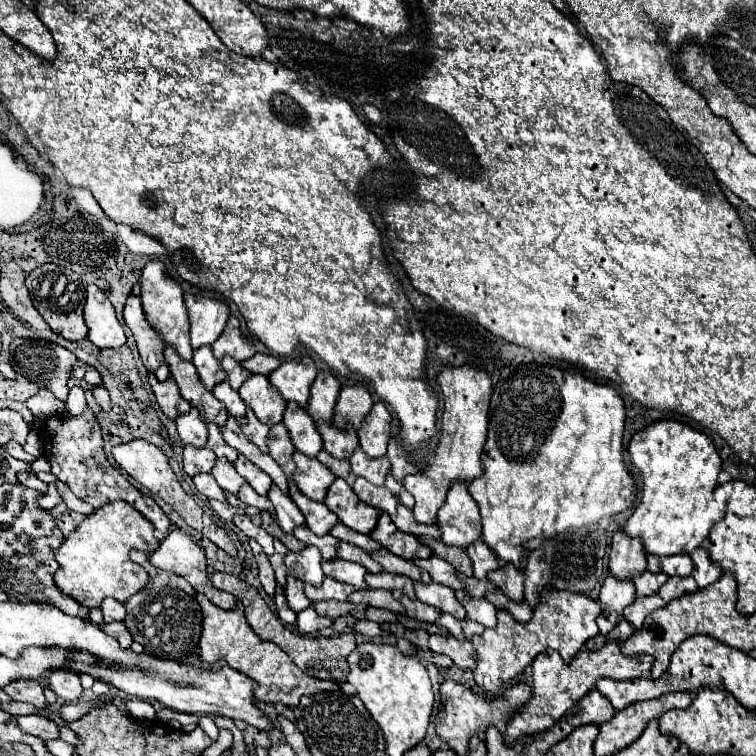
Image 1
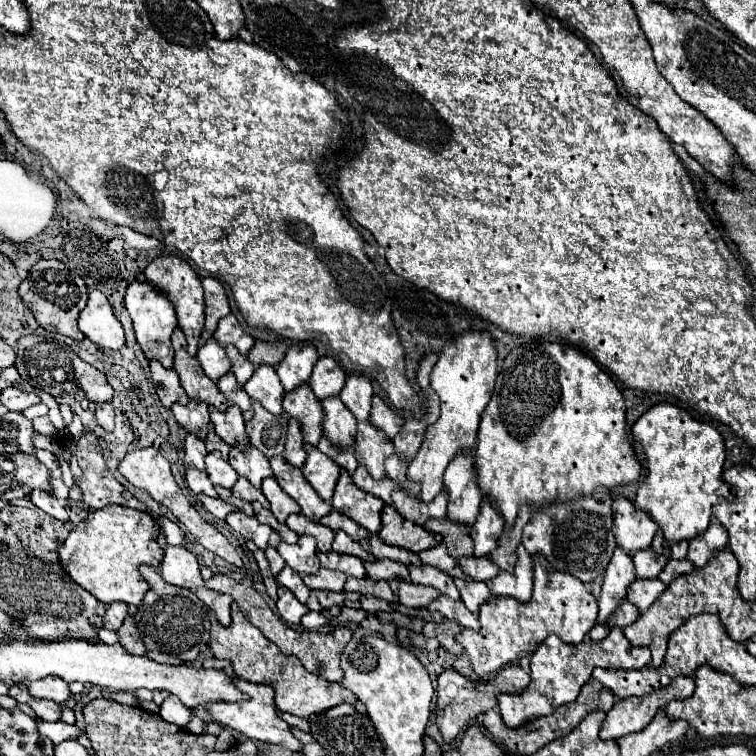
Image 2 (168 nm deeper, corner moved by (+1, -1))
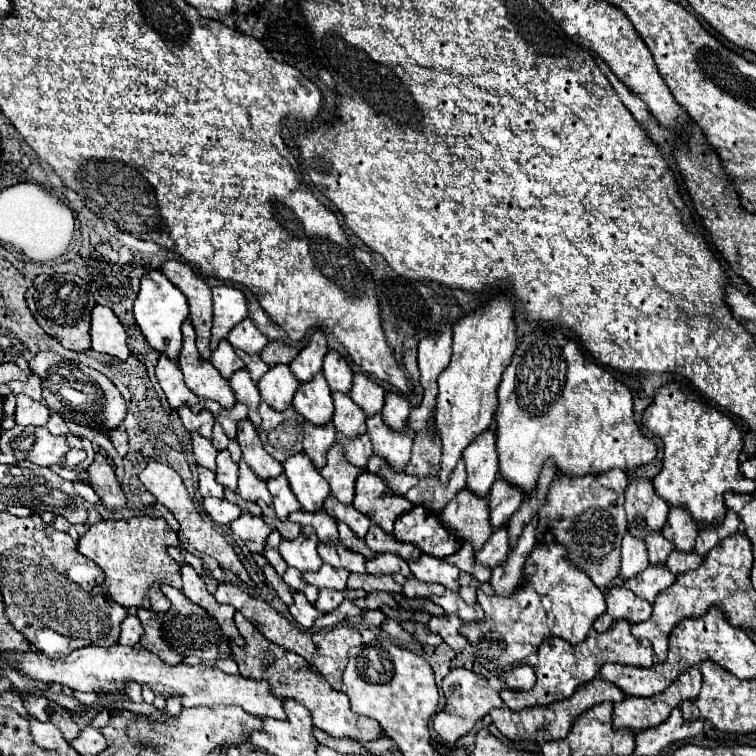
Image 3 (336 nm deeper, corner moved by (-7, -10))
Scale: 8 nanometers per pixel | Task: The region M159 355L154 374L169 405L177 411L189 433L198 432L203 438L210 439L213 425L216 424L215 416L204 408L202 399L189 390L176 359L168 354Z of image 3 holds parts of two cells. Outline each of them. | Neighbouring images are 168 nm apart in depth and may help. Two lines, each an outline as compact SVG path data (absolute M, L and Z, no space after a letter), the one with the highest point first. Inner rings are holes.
M168 354L159 355L154 373L155 379L161 386L171 408L177 411L177 408L181 406L188 406L194 413L198 413L204 408L204 403L185 384L183 373L176 359L170 358Z
M188 406L177 408L177 415L189 433L198 432L203 438L211 438L213 425L216 424L215 416L209 410L202 408L194 413Z

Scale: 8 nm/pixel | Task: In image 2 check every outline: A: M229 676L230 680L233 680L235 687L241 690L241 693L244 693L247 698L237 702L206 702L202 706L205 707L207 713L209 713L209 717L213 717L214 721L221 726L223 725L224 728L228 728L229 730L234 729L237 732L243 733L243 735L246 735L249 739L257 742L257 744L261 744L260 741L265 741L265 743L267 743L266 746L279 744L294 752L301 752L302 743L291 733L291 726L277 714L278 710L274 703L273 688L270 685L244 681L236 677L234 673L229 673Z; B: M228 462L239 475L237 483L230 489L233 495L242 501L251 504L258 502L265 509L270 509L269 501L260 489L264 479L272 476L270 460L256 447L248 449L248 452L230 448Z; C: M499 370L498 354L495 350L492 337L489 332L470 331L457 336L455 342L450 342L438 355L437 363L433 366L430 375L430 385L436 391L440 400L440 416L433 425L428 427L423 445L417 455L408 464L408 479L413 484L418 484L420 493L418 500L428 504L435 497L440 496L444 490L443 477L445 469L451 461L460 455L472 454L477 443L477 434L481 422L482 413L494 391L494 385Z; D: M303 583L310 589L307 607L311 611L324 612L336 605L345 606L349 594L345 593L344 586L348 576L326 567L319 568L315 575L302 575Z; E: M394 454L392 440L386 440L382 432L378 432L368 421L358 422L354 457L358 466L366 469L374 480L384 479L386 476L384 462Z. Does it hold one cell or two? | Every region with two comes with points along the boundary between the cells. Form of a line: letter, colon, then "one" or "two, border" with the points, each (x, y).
A: one
B: two, border (239, 476), (243, 476), (251, 484), (259, 488)
C: one
D: two, border (310, 590), (327, 590), (343, 591)
E: one

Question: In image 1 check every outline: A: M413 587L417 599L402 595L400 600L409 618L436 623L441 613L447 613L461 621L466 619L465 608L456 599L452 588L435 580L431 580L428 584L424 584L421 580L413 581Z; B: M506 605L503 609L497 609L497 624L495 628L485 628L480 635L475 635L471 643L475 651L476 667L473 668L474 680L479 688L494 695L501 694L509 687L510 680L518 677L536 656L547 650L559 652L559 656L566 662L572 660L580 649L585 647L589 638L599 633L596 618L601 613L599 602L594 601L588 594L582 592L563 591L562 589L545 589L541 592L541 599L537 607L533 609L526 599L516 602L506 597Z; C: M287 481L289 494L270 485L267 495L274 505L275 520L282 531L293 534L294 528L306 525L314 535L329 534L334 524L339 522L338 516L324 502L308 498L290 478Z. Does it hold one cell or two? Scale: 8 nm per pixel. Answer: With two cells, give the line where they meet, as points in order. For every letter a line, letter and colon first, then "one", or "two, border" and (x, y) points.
A: two, border (416, 599), (434, 605), (441, 612)
B: two, border (503, 609), (522, 622), (527, 621), (531, 617), (533, 609)
C: two, border (289, 494), (289, 497), (302, 514), (305, 524)

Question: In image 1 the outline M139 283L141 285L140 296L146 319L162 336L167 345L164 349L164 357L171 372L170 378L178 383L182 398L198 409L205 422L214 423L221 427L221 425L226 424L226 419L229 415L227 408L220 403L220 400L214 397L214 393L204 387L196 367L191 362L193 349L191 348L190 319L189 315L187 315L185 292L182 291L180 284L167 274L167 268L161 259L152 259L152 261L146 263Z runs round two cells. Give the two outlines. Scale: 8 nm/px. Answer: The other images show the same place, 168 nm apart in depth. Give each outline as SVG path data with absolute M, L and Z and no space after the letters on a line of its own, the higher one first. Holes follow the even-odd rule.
M152 259L152 261L146 263L139 283L141 285L142 305L148 322L162 336L166 345L174 346L183 360L192 361L193 349L191 348L190 339L190 319L189 315L187 315L185 292L182 291L180 284L167 274L167 268L161 259Z
M172 345L165 346L164 357L171 372L170 378L178 383L182 398L198 409L205 422L218 427L226 424L229 415L227 408L204 387L193 362L183 360Z

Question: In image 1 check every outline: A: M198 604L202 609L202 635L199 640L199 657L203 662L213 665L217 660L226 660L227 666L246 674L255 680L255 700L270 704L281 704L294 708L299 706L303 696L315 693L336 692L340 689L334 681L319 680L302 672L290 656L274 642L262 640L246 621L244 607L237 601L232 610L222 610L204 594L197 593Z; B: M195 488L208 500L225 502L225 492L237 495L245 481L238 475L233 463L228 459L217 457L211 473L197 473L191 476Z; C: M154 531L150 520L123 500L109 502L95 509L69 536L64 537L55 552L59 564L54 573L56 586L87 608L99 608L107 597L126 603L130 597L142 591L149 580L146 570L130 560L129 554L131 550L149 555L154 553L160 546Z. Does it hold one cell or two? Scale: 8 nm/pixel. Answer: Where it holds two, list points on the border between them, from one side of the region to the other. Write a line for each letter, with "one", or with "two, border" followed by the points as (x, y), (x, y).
A: one
B: two, border (211, 473), (217, 485), (225, 491)
C: one

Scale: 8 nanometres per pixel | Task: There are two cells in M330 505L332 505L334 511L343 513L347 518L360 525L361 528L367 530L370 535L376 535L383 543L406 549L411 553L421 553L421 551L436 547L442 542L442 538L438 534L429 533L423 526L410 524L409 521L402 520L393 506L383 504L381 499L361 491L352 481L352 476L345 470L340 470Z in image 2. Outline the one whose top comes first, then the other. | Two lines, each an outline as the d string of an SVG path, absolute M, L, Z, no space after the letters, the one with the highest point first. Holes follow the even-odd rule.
M340 470L330 505L334 511L343 513L347 518L355 521L370 535L376 535L382 527L383 501L357 488L352 481L352 476L345 470Z
M384 504L381 524L380 531L376 533L380 541L406 549L411 553L421 553L421 551L436 547L442 542L442 538L438 534L429 533L423 526L402 520L393 506Z

